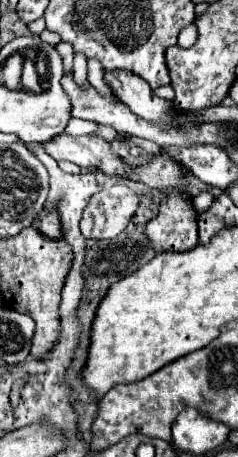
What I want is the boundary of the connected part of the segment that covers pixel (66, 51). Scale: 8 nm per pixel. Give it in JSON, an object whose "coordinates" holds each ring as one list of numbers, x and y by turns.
{"coordinates":[[58,43,56,45,56,51,60,53,60,57,62,57,63,67,68,71,68,69,73,69,73,59,74,59,74,50,70,43]]}

